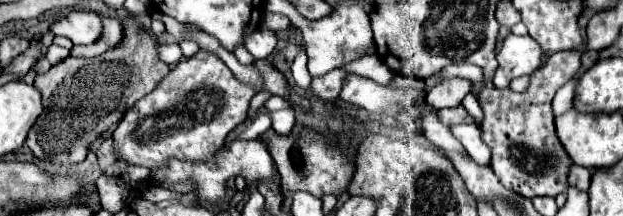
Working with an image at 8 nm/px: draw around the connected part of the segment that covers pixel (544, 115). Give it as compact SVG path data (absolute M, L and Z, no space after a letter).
M581 51L553 53L547 57L547 61L539 69L535 69L531 73L531 81L529 81L529 87L525 91L515 93L509 87L497 89L497 87L485 85L477 95L479 105L485 113L479 127L481 127L481 139L491 149L491 163L489 165L491 165L493 173L501 179L501 183L505 183L505 187L509 187L511 191L517 191L519 195L525 195L527 199L533 199L535 195L557 197L559 193L567 193L567 179L569 179L569 169L571 169L573 161L557 137L557 131L553 125L551 101L553 101L557 89L561 85L565 85L579 71L579 67L581 67Z

